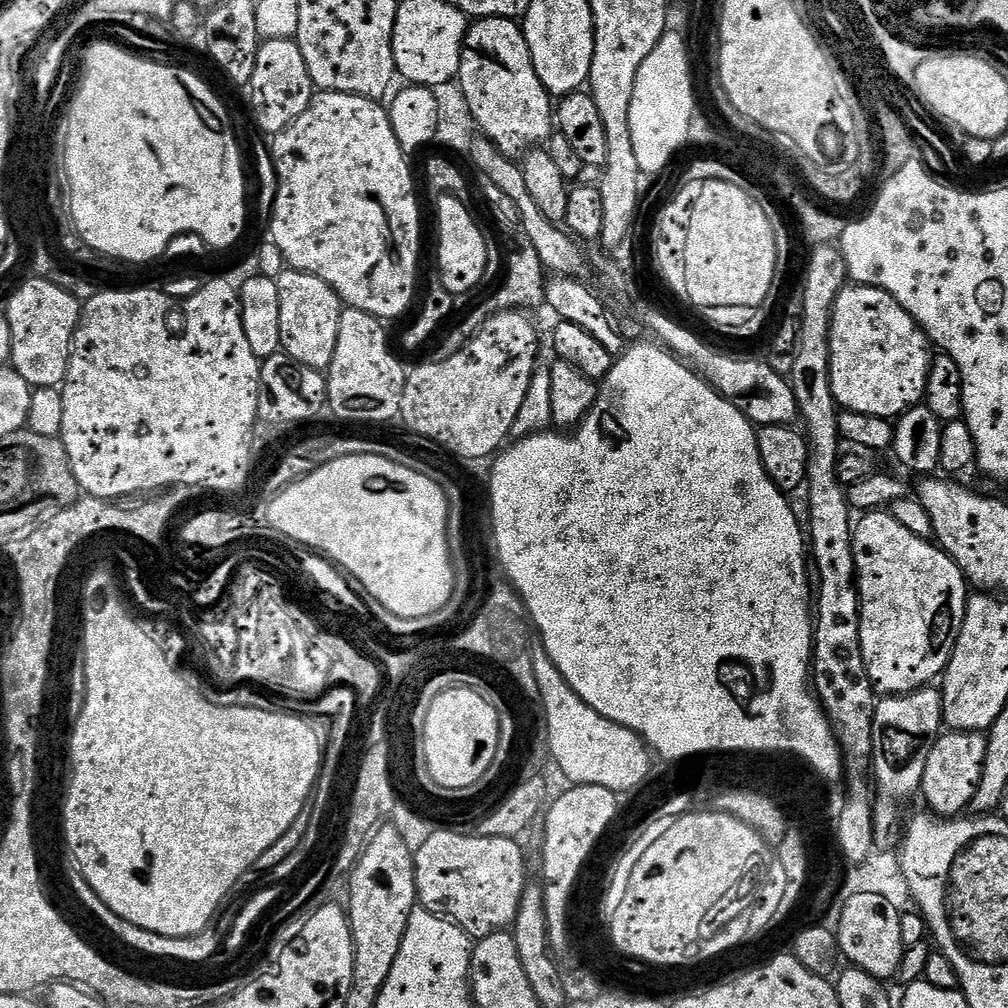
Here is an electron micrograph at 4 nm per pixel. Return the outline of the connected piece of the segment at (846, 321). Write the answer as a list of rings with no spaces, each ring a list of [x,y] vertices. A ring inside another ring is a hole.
[[[853,283],[843,287],[833,303],[828,341],[830,386],[841,409],[892,420],[925,399],[933,345],[920,323],[886,290]]]

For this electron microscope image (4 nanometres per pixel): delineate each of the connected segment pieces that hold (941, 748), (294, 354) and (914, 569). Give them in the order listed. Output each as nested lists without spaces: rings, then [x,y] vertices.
[[[945,731],[934,742],[930,758],[926,758],[926,774],[922,774],[920,792],[929,809],[941,818],[956,818],[972,803],[986,762],[988,738],[982,732]]]
[[[285,267],[284,272],[275,277],[278,286],[279,320],[282,342],[279,347],[294,362],[326,370],[334,358],[334,346],[338,346],[338,322],[345,310],[345,303],[328,283],[322,282],[314,274],[300,272],[296,268]]]
[[[888,510],[865,512],[855,521],[852,530],[852,553],[856,563],[856,584],[860,588],[860,645],[862,646],[862,658],[866,658],[866,674],[870,674],[872,687],[881,697],[905,696],[907,692],[929,687],[935,681],[932,679],[935,676],[937,679],[947,668],[956,639],[962,630],[970,595],[970,585],[965,580],[962,570],[944,553],[943,548],[937,546],[931,539],[906,530],[906,526],[902,526],[902,522],[898,522],[898,518],[894,518]]]

